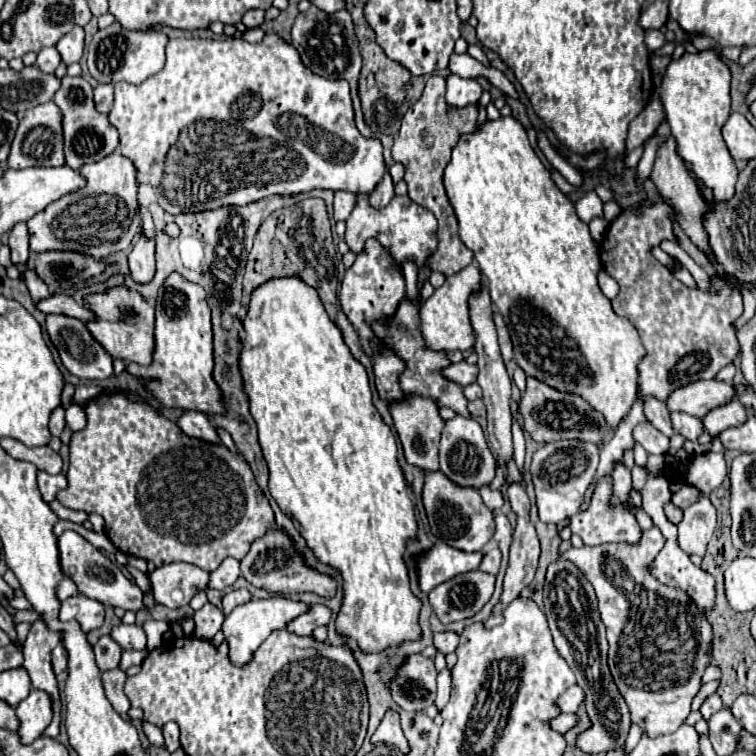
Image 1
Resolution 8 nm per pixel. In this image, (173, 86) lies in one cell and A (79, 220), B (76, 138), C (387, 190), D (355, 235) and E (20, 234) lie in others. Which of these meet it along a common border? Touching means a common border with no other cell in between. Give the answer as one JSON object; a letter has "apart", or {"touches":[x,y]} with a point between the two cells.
{"A":{"touches":[130,158]},"B":{"touches":[117,130]},"C":{"touches":[378,181]},"D":{"touches":[362,192]},"E":"apart"}

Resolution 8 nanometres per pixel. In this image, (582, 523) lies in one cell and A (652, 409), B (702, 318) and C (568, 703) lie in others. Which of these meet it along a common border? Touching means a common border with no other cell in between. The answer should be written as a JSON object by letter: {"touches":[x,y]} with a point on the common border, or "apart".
{"A":"apart","B":{"touches":[594,493]},"C":"apart"}

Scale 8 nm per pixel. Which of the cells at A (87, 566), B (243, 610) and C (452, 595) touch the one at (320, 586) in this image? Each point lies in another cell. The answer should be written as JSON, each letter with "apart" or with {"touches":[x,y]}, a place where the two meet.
{"A":"apart","B":{"touches":[279,595]},"C":"apart"}

